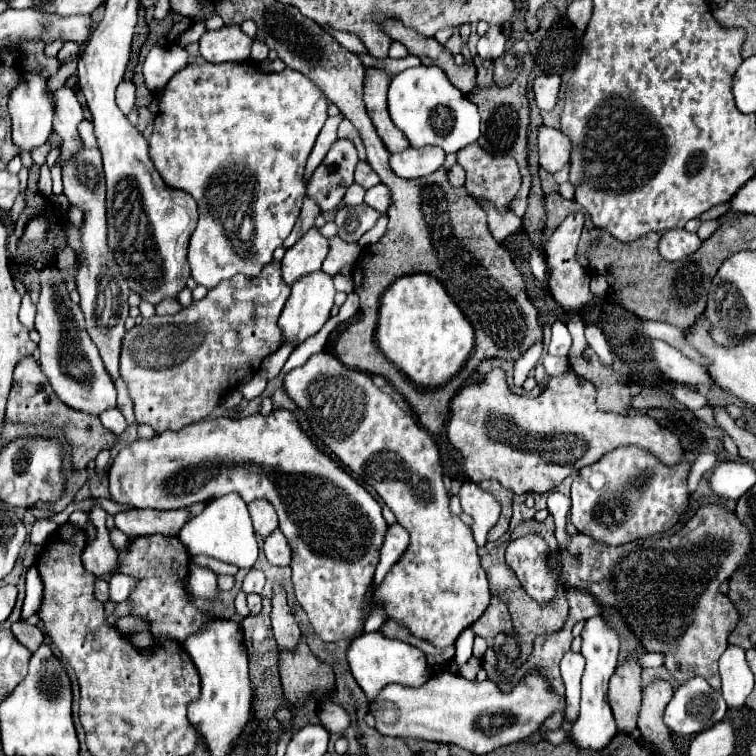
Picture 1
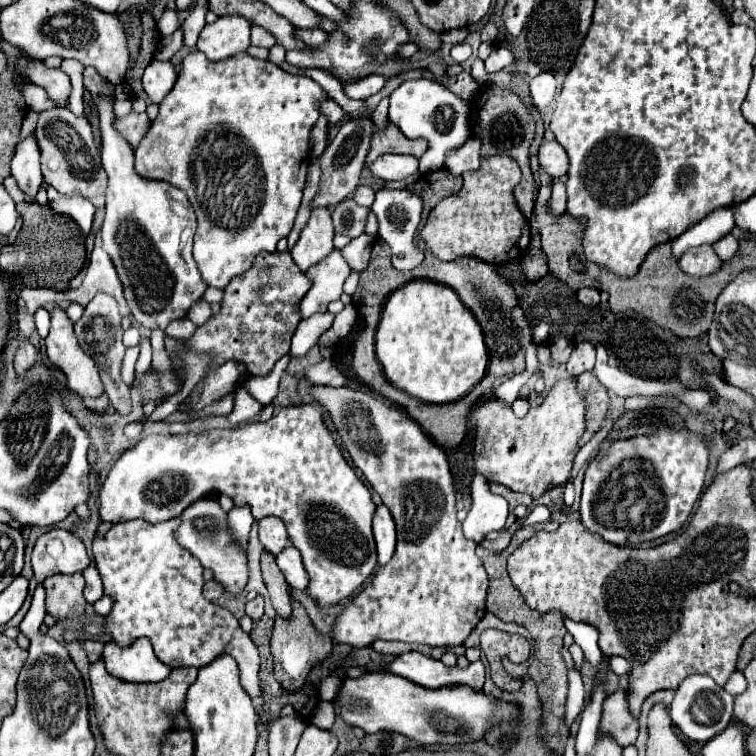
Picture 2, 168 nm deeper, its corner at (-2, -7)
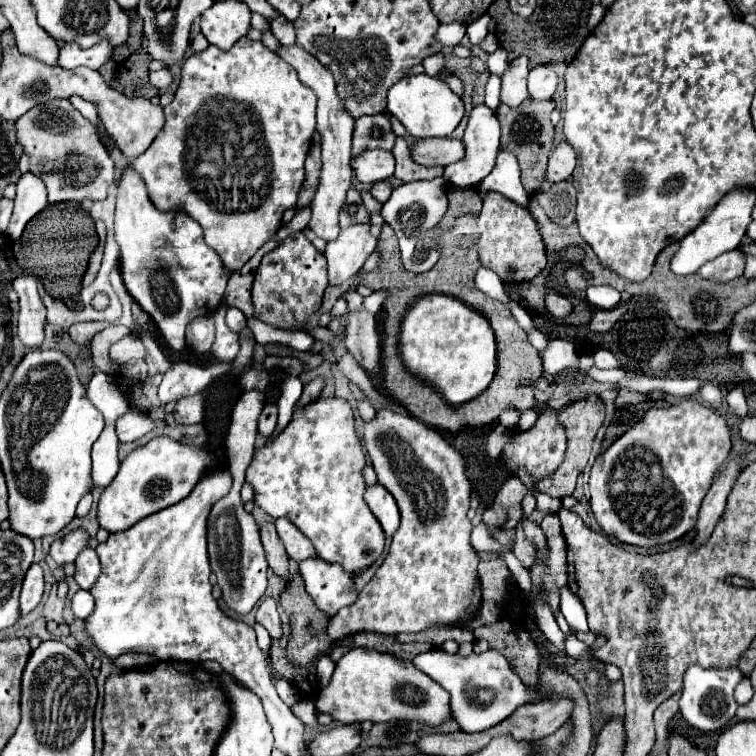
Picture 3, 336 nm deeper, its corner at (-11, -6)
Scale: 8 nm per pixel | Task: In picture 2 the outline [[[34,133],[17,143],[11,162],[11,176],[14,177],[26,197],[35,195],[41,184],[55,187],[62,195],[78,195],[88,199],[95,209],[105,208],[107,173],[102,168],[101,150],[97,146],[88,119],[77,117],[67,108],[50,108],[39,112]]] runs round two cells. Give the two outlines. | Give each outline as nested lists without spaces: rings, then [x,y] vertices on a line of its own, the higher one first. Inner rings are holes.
[[[50,108],[39,112],[34,135],[41,149],[44,183],[62,195],[78,195],[88,199],[95,209],[105,208],[107,173],[102,168],[101,150],[97,146],[88,119],[77,117],[67,108]]]
[[[34,133],[17,143],[11,162],[11,176],[14,177],[26,197],[35,195],[44,176],[41,168],[41,149]]]

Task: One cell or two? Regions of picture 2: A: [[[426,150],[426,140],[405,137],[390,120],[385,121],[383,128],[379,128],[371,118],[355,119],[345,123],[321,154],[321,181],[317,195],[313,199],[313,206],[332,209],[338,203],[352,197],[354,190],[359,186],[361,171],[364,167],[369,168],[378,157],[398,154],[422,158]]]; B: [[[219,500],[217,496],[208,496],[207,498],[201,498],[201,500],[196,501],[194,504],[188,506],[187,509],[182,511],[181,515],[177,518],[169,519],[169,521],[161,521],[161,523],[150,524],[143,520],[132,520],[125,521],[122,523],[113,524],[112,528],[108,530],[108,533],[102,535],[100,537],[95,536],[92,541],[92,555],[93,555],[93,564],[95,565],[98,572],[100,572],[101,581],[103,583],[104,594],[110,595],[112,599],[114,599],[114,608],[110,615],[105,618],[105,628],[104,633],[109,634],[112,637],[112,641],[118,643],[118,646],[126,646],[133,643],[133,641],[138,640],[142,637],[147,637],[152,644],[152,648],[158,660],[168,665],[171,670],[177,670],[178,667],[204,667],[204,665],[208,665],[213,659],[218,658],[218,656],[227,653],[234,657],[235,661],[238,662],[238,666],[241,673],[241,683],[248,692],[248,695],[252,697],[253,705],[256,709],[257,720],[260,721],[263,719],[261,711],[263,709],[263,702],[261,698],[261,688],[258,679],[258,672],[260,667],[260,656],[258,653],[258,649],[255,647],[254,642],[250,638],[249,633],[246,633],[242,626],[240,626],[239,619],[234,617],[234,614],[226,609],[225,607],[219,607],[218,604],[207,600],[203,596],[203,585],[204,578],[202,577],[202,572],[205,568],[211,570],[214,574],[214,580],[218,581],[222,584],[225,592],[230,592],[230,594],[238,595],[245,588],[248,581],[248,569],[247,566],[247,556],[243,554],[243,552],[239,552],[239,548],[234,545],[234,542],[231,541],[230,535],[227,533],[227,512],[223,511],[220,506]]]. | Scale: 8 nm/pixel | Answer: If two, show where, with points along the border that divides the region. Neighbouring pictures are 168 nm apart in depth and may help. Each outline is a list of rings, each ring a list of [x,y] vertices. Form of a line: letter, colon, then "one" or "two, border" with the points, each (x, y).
A: two, border (374, 123), (363, 162), (365, 166)
B: two, border (177, 517), (178, 524), (173, 531), (173, 537), (204, 568)

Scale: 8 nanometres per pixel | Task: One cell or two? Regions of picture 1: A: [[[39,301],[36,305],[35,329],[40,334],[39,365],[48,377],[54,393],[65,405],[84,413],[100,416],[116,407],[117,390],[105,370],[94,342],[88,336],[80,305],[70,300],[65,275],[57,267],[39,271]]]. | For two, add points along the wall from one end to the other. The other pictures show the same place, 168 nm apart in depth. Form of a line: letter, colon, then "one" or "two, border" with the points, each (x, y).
A: one

